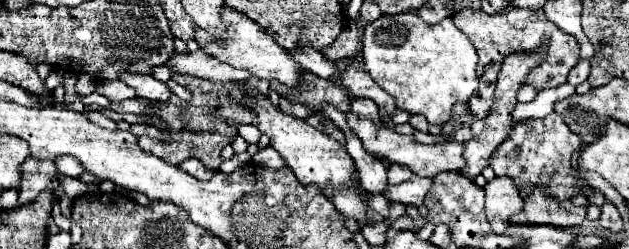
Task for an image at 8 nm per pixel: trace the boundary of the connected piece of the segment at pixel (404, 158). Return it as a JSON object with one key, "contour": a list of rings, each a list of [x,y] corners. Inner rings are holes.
{"contour":[[[353,112],[347,114],[347,124],[349,128],[361,138],[363,142],[363,148],[373,154],[373,156],[383,156],[389,160],[389,164],[397,164],[397,166],[405,166],[409,168],[413,174],[417,176],[437,176],[439,172],[461,172],[465,168],[465,160],[461,158],[461,152],[463,152],[463,146],[457,144],[457,142],[443,142],[443,144],[433,144],[433,146],[427,146],[427,144],[419,144],[413,136],[407,136],[407,134],[399,134],[391,128],[387,128],[385,124],[375,124],[371,122],[369,118],[361,118],[361,116],[355,116]]]}

